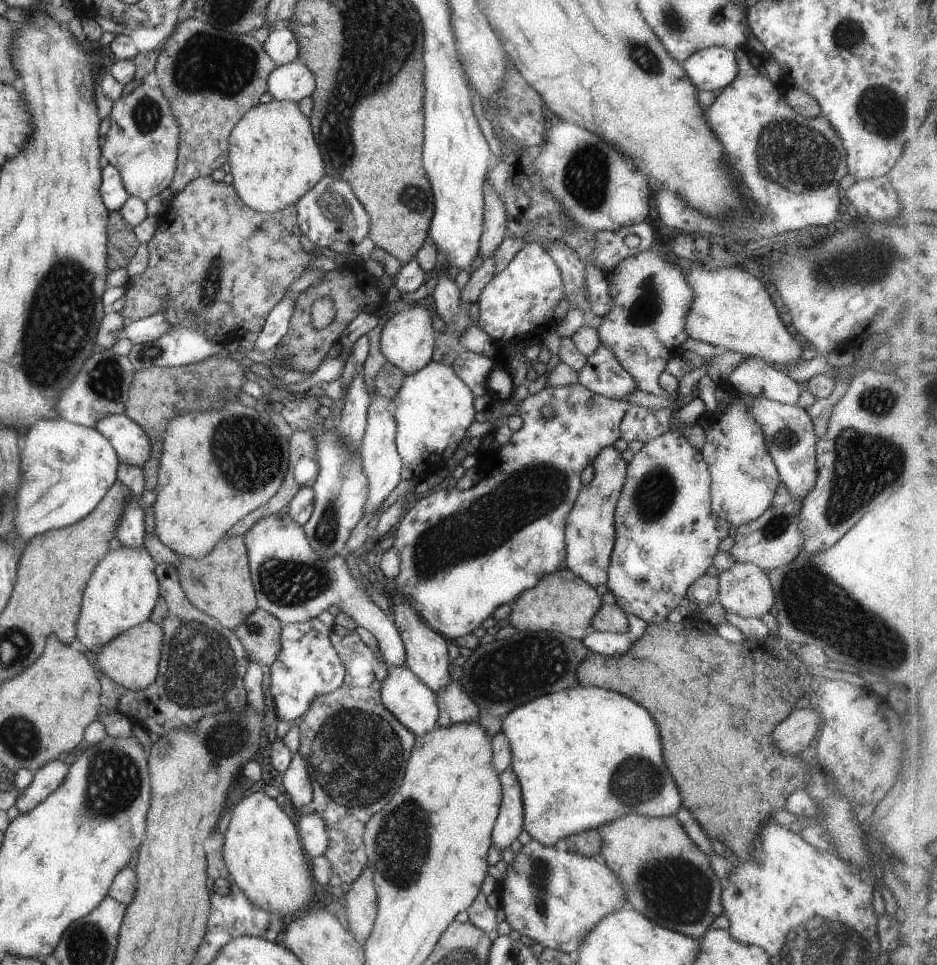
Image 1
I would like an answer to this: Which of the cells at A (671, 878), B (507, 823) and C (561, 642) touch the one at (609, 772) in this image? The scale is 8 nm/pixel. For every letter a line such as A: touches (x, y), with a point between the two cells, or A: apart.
A: touches (635, 814)
B: touches (520, 795)
C: touches (533, 699)

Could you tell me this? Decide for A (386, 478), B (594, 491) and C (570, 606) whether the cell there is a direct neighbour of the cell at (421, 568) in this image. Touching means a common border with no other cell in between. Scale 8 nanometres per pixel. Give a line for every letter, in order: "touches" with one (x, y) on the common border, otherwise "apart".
A: apart
B: touches (564, 525)
C: touches (525, 589)

